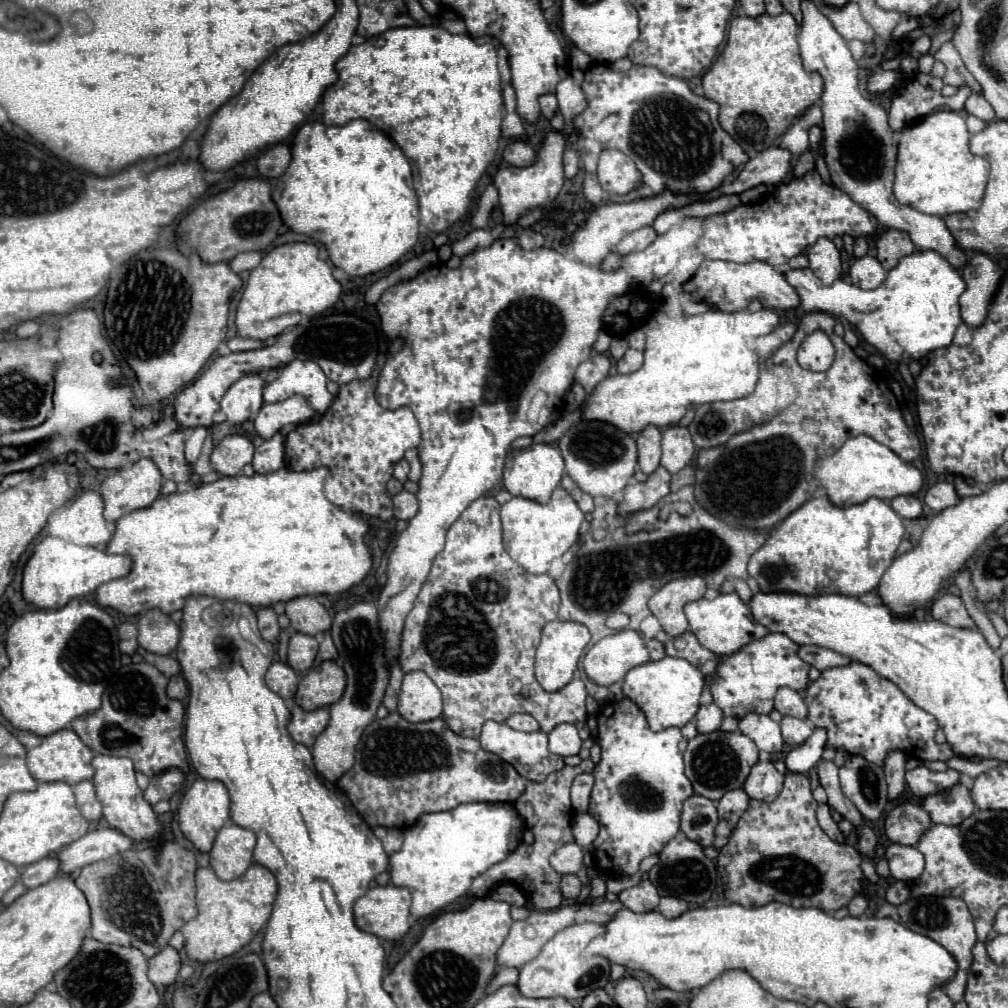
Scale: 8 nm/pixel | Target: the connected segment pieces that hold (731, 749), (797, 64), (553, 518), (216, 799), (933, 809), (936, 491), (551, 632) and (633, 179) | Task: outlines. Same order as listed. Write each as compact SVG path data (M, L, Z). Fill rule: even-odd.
M716 704L700 706L694 722L696 722L696 728L700 734L696 738L688 740L688 748L684 752L686 776L692 782L692 788L696 794L706 796L710 800L720 800L720 796L724 796L724 792L744 786L744 780L748 778L752 766L758 762L758 748L740 730L736 730L736 732L718 730L720 722L722 722L722 712Z
M782 12L780 16L762 14L756 18L750 16L738 16L730 22L728 42L722 50L722 54L716 58L712 68L704 74L702 86L706 92L706 98L720 104L720 124L722 128L748 152L756 154L764 148L770 148L774 140L778 140L786 128L794 122L794 118L804 112L808 106L812 106L820 94L822 94L822 78L818 72L808 72L802 66L800 52L798 52L798 24L792 18L792 14Z
M558 486L548 504L540 504L528 498L512 498L500 508L504 546L514 562L532 574L544 574L554 558L560 558L570 550L578 538L580 524L584 522L584 512L578 508L574 498Z
M198 778L188 788L188 792L184 794L184 798L180 802L180 808L178 808L178 826L180 826L182 834L192 842L192 846L198 852L206 852L208 854L212 850L216 832L228 820L228 810L230 810L230 796L228 796L226 786L222 782L218 782L218 780Z
M956 784L950 790L932 794L922 800L922 808L930 814L934 824L962 824L974 812L970 790Z
M938 482L932 488L928 488L928 492L924 496L924 502L932 512L942 512L944 508L954 506L958 502L958 496L956 496L956 490L954 490L952 484Z
M554 620L544 626L542 640L536 648L536 680L540 682L540 686L546 692L558 692L572 680L574 670L578 668L578 660L580 660L584 648L588 646L588 642L590 642L590 632L582 624Z
M604 150L598 160L598 180L606 192L626 194L640 186L640 172L620 150Z

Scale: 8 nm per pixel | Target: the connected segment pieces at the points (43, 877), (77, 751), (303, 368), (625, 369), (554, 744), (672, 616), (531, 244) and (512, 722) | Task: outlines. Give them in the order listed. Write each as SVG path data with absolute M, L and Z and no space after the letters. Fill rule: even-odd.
M44 858L36 864L30 864L24 868L20 880L26 888L38 888L58 876L58 858Z
M64 728L60 732L54 732L42 740L40 746L28 750L28 770L38 782L58 782L64 780L66 784L74 786L82 780L90 780L94 776L92 768L94 752L76 736L74 730Z
M292 360L286 364L280 376L264 388L264 402L274 404L292 394L306 396L318 414L324 414L332 402L332 394L326 390L326 376L312 360Z
M630 348L626 356L616 364L616 370L618 374L630 374L630 372L636 372L640 366L642 366L642 352Z
M558 724L550 734L550 752L558 756L574 756L580 752L582 740L578 736L578 730L574 724Z
M700 576L672 580L650 598L648 608L658 618L664 632L676 638L688 630L684 606L692 600L704 598L704 592L706 592L706 582Z
M526 228L520 232L518 236L518 244L524 248L524 250L534 250L534 248L542 248L544 246L544 236Z
M514 714L514 716L510 716L510 718L506 720L506 724L508 724L510 728L522 730L522 732L536 732L536 730L540 730L538 722L536 722L530 714Z

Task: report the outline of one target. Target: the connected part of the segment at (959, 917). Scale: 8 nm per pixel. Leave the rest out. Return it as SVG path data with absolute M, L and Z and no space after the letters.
M940 896L910 898L908 902L898 906L898 914L900 914L900 920L902 920L904 926L936 940L940 946L944 946L954 956L954 960L958 962L958 970L956 970L954 978L946 982L944 990L954 1002L962 1000L964 990L966 990L966 976L968 976L968 970L972 966L972 948L976 944L974 920L972 920L972 914L970 914L968 906L964 904L964 900L960 900L960 898L940 898Z

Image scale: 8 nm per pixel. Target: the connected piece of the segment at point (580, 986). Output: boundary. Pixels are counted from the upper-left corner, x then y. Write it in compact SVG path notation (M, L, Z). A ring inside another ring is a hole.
M584 922L584 924L572 924L558 932L540 954L522 966L520 978L518 978L518 990L528 998L554 998L562 996L566 1000L582 1000L588 996L588 992L594 992L596 988L604 988L610 980L610 962L604 956L584 956L584 948L590 940L596 936L602 936L606 932L604 924L596 922Z

